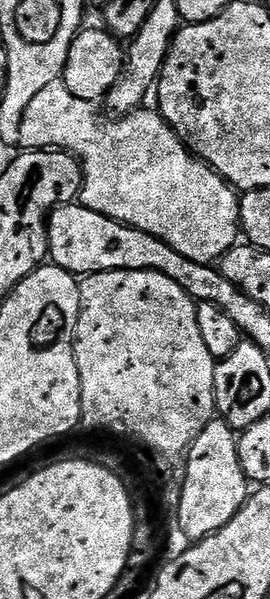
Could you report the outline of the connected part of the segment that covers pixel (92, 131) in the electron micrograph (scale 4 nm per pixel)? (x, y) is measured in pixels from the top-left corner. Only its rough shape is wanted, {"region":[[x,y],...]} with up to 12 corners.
{"region":[[62,78],[19,145],[81,162],[79,203],[217,263],[239,193],[159,111],[112,119]]}

